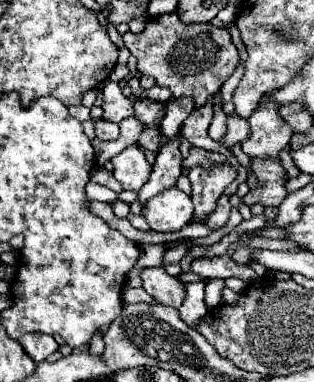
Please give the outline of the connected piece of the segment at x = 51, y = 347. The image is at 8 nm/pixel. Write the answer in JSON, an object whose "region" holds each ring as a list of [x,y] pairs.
{"region":[[[27,333],[19,339],[19,343],[35,363],[45,361],[51,353],[59,349],[57,341],[51,335],[43,335],[43,333]]]}

